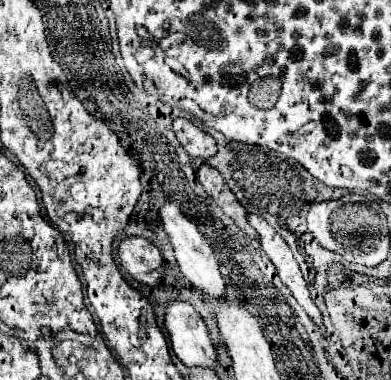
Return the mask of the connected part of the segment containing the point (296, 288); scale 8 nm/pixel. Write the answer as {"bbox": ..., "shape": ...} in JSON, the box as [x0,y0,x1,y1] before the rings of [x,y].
{"bbox":[248,213,322,327],"shape":[[[248,213],[248,223],[256,229],[256,233],[260,235],[260,245],[262,249],[266,251],[266,255],[270,257],[270,261],[274,263],[276,267],[276,275],[280,277],[280,281],[292,291],[294,299],[304,307],[304,311],[314,319],[314,323],[318,327],[322,327],[322,319],[320,319],[320,311],[318,307],[314,305],[314,301],[310,299],[308,295],[308,287],[306,287],[306,281],[300,273],[300,267],[288,247],[288,243],[276,233],[276,229],[264,221],[262,217],[254,215],[254,213]]]}

